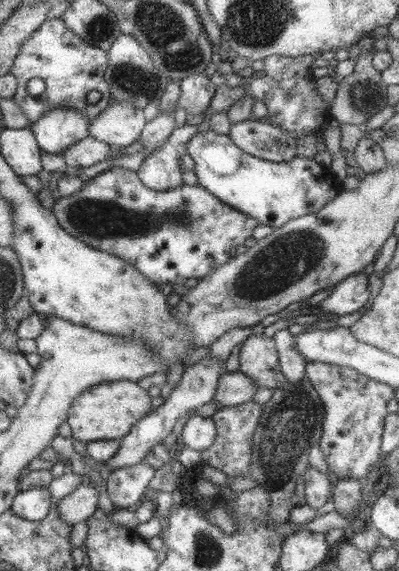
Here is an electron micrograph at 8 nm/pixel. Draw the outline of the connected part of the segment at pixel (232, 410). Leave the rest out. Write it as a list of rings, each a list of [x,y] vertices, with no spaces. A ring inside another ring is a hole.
[[[250,400],[237,406],[220,408],[211,413],[210,416],[216,428],[216,437],[208,449],[199,451],[201,458],[199,466],[208,465],[216,468],[230,479],[249,476],[247,472],[252,458],[252,432],[258,425],[260,412],[262,412],[262,404]]]

